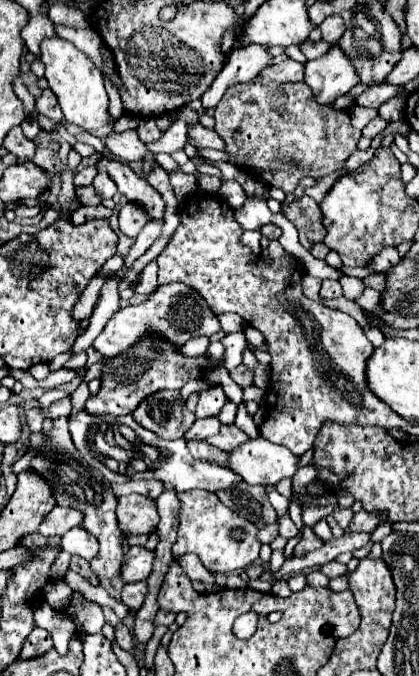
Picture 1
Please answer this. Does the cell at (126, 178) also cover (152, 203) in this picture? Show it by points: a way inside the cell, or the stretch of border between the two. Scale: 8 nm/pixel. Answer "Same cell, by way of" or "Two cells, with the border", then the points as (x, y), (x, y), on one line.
Same cell, by way of (137, 191)

